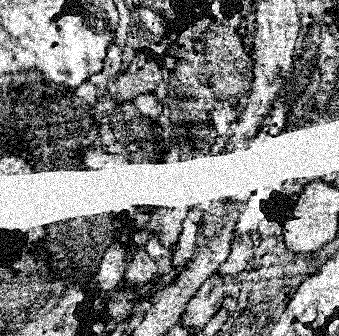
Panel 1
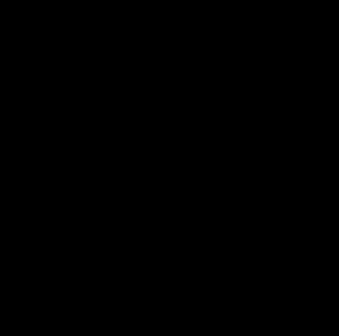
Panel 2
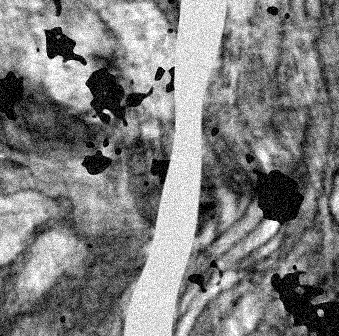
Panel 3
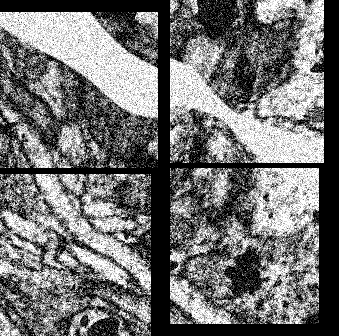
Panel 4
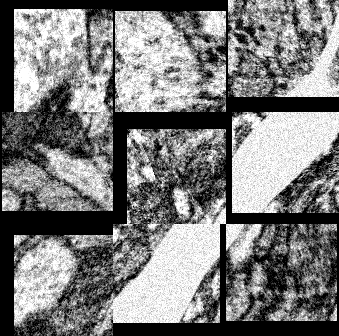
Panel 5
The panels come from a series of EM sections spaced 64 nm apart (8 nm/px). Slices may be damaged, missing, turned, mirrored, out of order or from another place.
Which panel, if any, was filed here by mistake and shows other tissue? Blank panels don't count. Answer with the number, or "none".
none

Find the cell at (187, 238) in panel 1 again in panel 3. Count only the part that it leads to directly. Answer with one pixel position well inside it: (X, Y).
(228, 208)

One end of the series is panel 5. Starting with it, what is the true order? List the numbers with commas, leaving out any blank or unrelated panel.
5, 3, 4, 1

